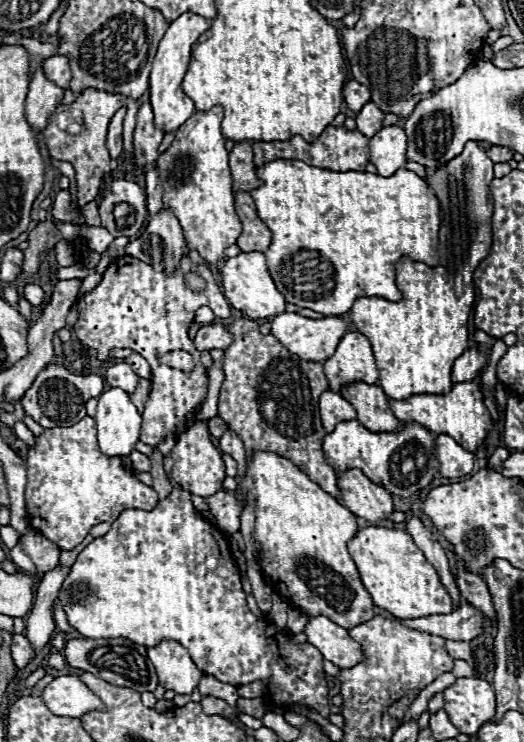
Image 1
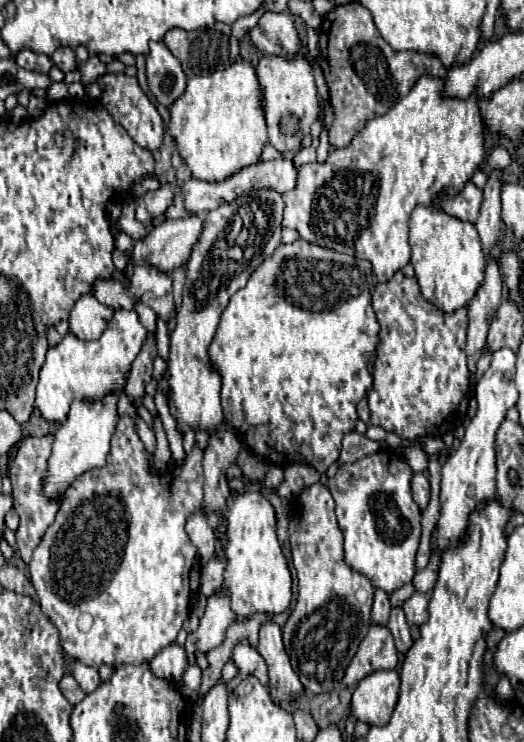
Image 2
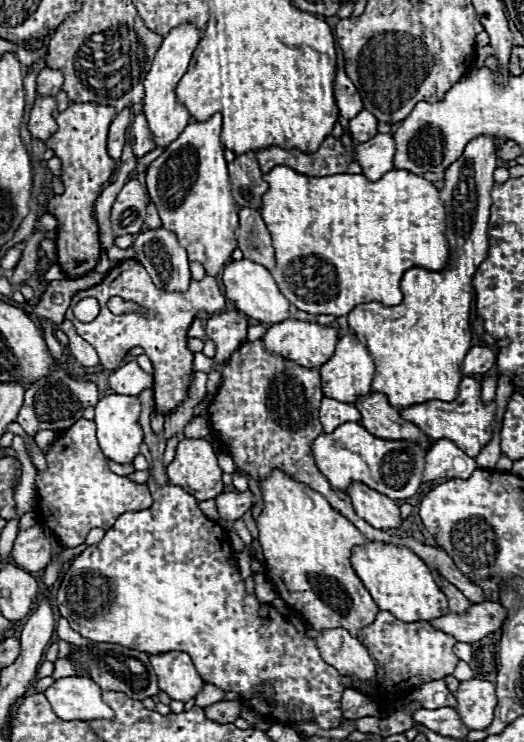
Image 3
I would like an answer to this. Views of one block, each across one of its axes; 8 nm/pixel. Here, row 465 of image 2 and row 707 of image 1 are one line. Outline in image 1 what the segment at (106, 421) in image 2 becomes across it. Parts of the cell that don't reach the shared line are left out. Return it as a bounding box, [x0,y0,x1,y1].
[42,676,104,718]

